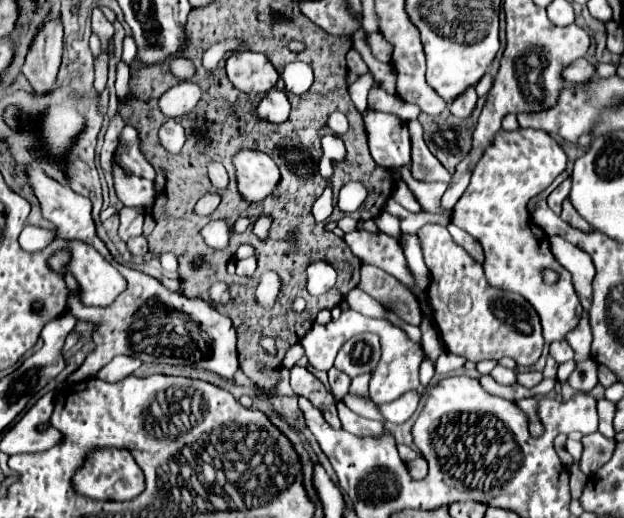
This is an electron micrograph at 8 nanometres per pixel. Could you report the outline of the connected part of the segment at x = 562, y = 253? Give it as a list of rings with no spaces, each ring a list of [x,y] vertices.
[[[549,237],[551,251],[557,257],[557,261],[573,275],[575,291],[581,299],[581,305],[585,311],[589,311],[593,295],[591,295],[591,281],[595,275],[595,267],[587,253],[583,253],[579,247],[563,241],[561,237]]]

